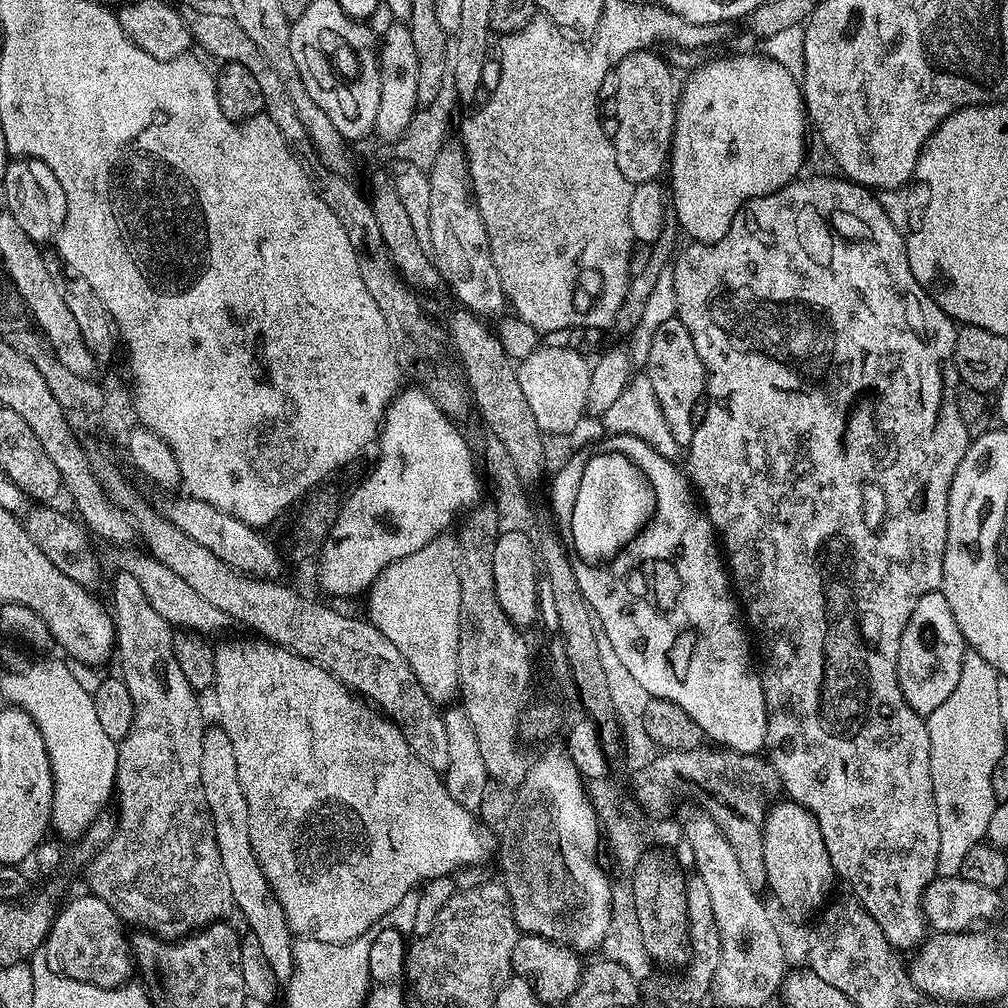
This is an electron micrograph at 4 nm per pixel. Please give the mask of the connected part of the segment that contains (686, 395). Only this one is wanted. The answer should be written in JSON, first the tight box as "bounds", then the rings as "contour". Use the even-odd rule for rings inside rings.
{"bounds":[646,318,706,446],"contour":[[[679,318],[658,326],[650,346],[646,375],[650,378],[650,386],[654,386],[654,395],[658,397],[658,406],[662,406],[666,426],[670,426],[674,434],[674,442],[687,446],[696,433],[696,426],[691,422],[694,402],[706,395],[706,373],[698,350],[694,350],[694,338],[690,338],[690,330],[682,326]]]}

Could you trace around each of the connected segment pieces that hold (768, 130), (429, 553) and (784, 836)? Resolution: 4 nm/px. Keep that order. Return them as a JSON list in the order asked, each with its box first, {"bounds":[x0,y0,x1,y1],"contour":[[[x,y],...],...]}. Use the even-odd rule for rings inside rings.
[{"bounds":[670,56,810,244],"contour":[[[728,56],[725,60],[712,60],[701,68],[692,72],[688,81],[683,81],[678,92],[678,103],[676,106],[676,129],[672,135],[672,150],[670,153],[670,172],[672,168],[672,188],[670,184],[670,208],[674,213],[674,219],[679,231],[689,237],[689,241],[697,244],[713,244],[718,242],[728,233],[728,227],[736,216],[736,211],[744,207],[748,201],[759,196],[769,196],[801,175],[800,167],[804,164],[804,139],[810,132],[810,119],[804,103],[804,93],[799,79],[792,77],[792,72],[784,64],[771,60],[768,56]]]},{"bounds":[367,534,460,706],"contour":[[[448,534],[435,536],[422,550],[390,565],[367,593],[367,619],[410,662],[414,678],[438,706],[457,699],[458,638],[460,637],[460,591],[456,569],[456,545]]]},{"bounds":[764,801,836,922],"contour":[[[785,801],[777,805],[775,803],[769,809],[764,822],[766,886],[768,890],[772,890],[787,916],[796,922],[802,922],[811,915],[812,918],[827,903],[832,884],[836,882],[836,875],[829,851],[822,842],[817,820],[796,801]]]}]

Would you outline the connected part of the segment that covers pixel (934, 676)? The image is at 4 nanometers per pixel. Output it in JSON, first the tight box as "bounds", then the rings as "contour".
{"bounds":[898,591,966,718],"contour":[[[943,591],[922,594],[898,650],[898,682],[906,702],[920,716],[927,718],[931,712],[938,710],[946,698],[950,698],[954,686],[958,686],[958,674],[962,674],[962,658],[966,651],[964,635],[954,622],[950,611],[950,602],[946,602]]]}

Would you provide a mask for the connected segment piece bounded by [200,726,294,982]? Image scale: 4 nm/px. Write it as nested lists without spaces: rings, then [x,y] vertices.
[[[205,727],[200,769],[202,794],[212,815],[214,838],[218,842],[218,855],[222,858],[222,870],[230,886],[232,901],[244,914],[248,922],[247,931],[258,938],[270,970],[280,982],[291,981],[294,933],[286,922],[278,898],[272,893],[266,874],[262,874],[262,866],[258,866],[258,858],[254,858],[254,846],[250,846],[250,810],[246,806],[246,794],[242,794],[242,782],[238,782],[238,762],[234,759],[234,746],[224,728]]]

